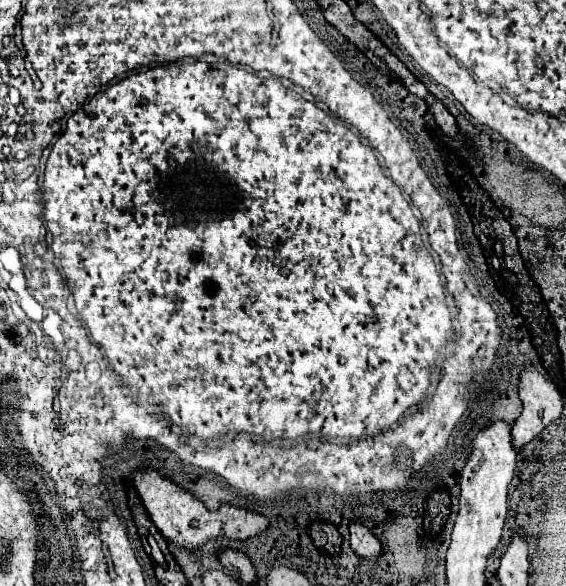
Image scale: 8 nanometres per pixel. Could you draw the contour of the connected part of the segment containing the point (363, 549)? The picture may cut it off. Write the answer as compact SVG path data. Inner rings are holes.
M358 523L350 525L350 545L354 553L362 559L376 561L382 555L382 543L364 525Z

